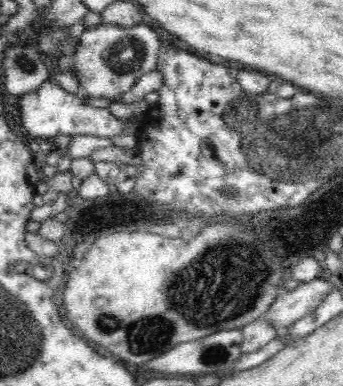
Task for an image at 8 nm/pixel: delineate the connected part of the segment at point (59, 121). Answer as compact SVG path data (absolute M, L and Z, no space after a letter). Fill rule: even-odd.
M52 78L45 81L35 92L25 93L19 97L19 114L21 115L21 126L27 130L27 134L33 138L51 138L57 134L65 134L70 137L77 135L98 136L99 138L111 138L112 136L125 136L125 134L137 135L137 127L142 123L141 119L137 125L132 122L121 123L119 118L115 118L108 108L95 108L95 106L86 105L82 97L85 93L79 92L72 95L61 88Z

